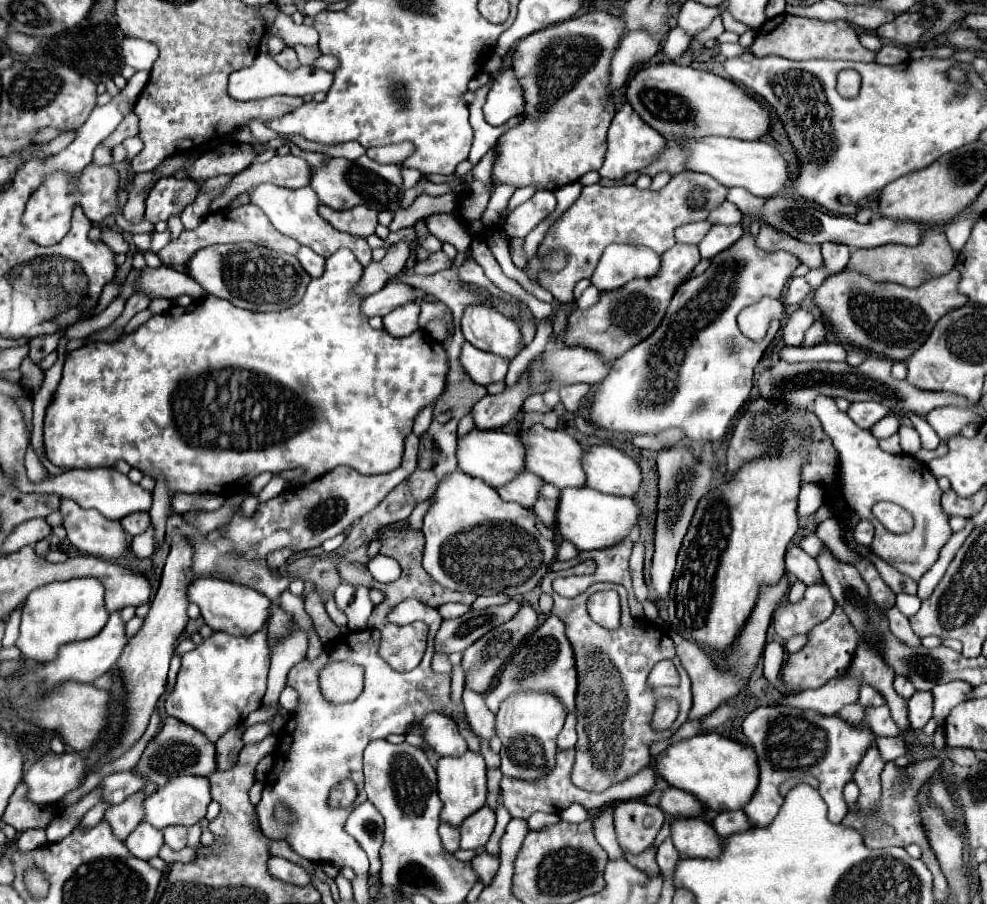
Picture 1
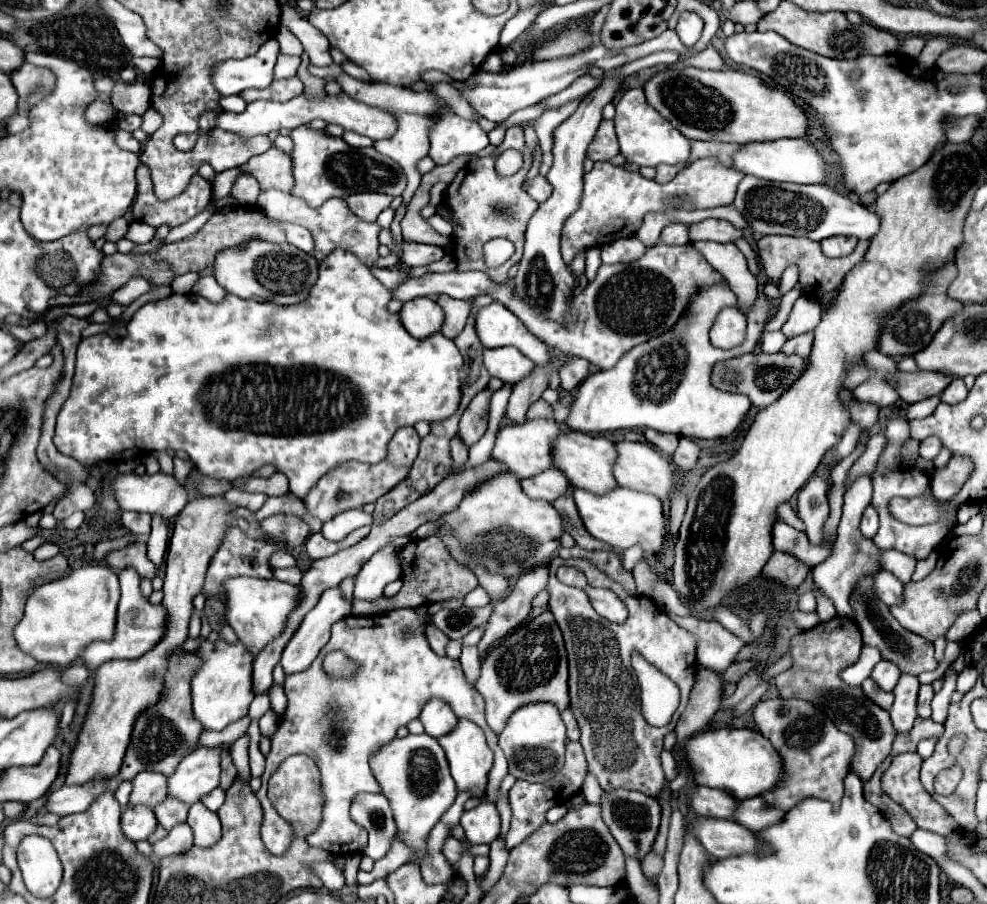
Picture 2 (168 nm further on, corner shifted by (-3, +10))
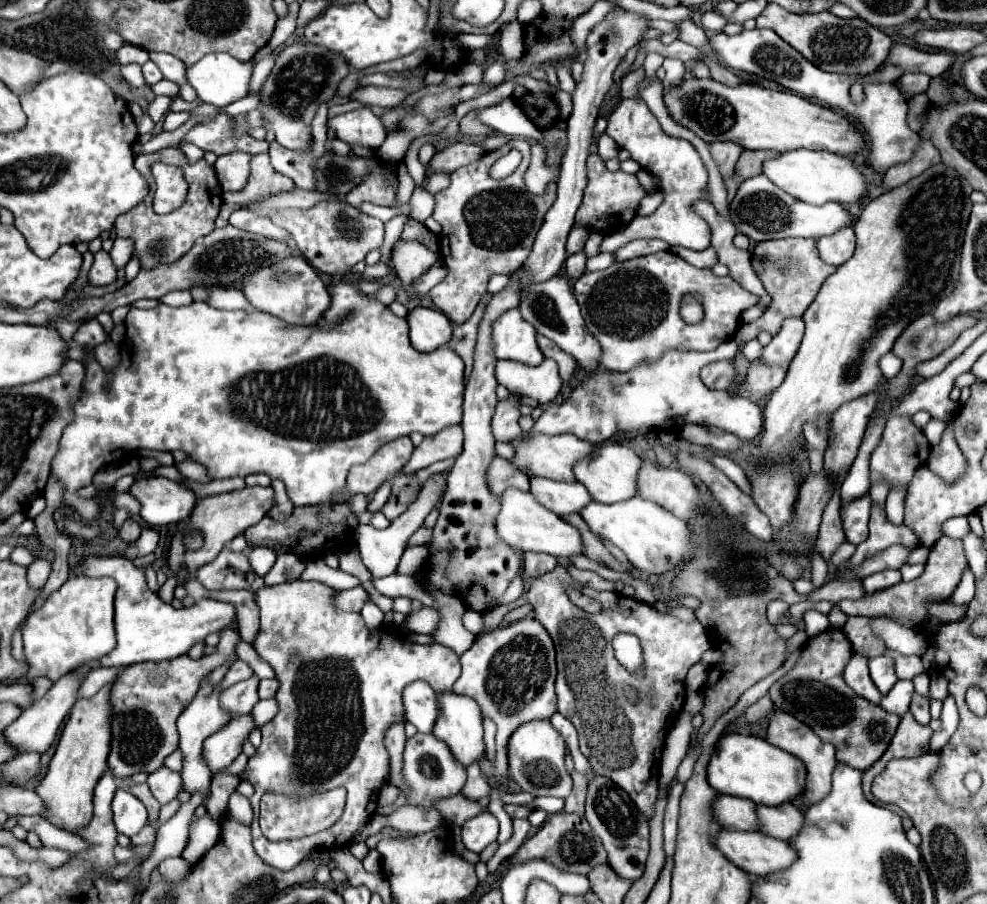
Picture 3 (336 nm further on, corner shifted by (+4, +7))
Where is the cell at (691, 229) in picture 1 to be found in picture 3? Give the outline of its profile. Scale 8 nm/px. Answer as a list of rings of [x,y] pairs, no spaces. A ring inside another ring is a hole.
[[[636,239],[620,247],[614,255],[616,255],[616,261],[628,261],[634,257],[642,257],[642,255],[650,255],[650,253],[658,253],[666,249],[670,249],[670,245],[666,245],[666,241],[662,239]]]

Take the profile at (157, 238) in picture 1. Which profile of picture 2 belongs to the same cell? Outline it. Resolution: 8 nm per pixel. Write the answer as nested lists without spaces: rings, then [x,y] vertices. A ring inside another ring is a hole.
[[[133,222],[125,234],[127,240],[131,240],[133,244],[147,244],[155,234],[153,226],[145,226],[143,222]]]

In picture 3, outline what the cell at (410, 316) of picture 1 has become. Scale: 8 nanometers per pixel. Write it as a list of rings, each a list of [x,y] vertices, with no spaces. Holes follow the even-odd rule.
[[[414,307],[408,311],[408,327],[410,327],[410,343],[414,349],[428,353],[448,343],[452,335],[452,325],[446,315],[438,309],[430,307]]]

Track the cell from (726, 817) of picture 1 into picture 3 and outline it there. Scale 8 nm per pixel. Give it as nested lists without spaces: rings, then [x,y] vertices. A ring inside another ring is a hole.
[[[782,803],[776,807],[756,805],[756,817],[760,831],[778,839],[790,839],[802,827],[802,811],[794,803]]]

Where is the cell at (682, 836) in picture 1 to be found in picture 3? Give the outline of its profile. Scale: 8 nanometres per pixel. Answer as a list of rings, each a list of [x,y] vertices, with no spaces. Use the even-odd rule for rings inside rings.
[[[720,831],[714,847],[728,857],[736,867],[750,875],[768,875],[786,869],[796,853],[786,841],[768,837],[760,831]]]

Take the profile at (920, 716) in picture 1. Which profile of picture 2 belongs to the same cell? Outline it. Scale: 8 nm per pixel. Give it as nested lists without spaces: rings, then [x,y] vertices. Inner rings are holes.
[[[921,686],[919,698],[917,698],[917,714],[921,718],[931,718],[931,700],[933,700],[933,688],[931,686]]]

